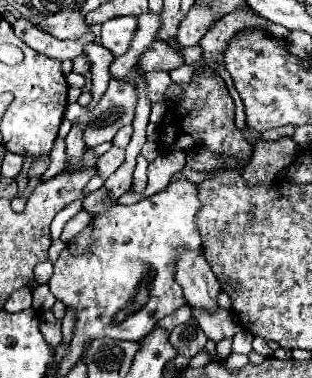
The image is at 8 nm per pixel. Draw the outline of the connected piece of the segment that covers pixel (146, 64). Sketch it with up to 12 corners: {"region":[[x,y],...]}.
{"region":[[164,41],[140,57],[142,71],[172,71],[184,57]]}

